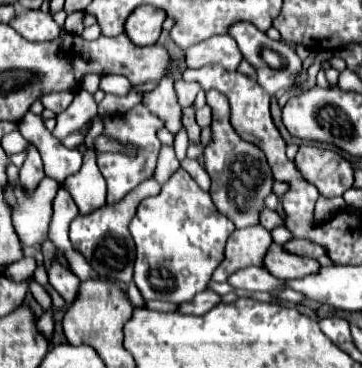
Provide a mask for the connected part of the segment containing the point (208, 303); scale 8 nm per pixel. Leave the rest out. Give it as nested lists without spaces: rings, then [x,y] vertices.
[[[207,289],[207,291],[197,293],[191,301],[179,303],[179,305],[177,305],[177,311],[179,311],[179,313],[185,313],[185,315],[203,315],[203,313],[207,313],[209,309],[213,309],[217,303],[219,303],[219,295]]]

